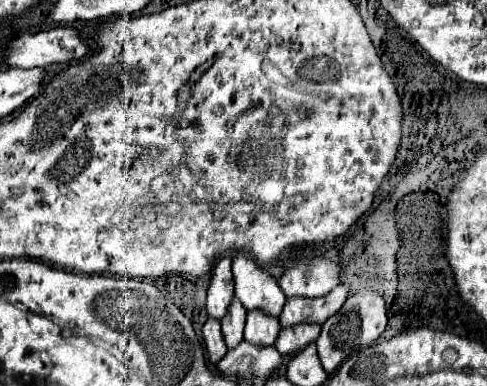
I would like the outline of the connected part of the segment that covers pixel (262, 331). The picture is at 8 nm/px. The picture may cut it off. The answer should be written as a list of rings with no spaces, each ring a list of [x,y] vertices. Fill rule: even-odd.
[[[247,311],[245,323],[245,341],[255,345],[273,345],[279,335],[279,319],[271,319],[271,315],[263,315],[263,311]]]

